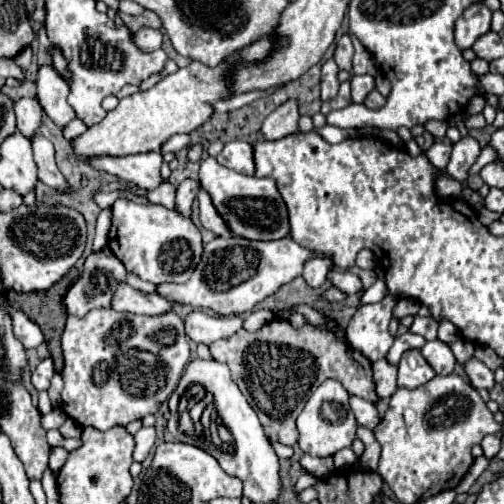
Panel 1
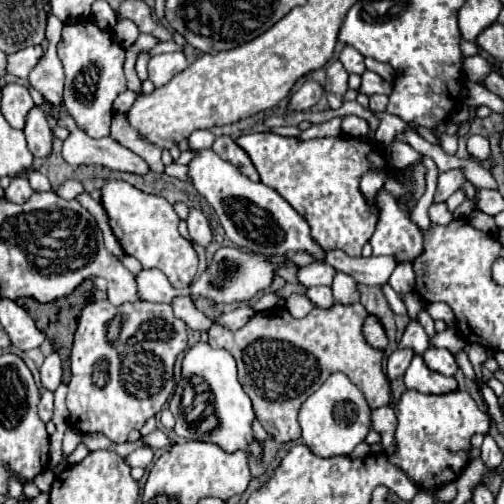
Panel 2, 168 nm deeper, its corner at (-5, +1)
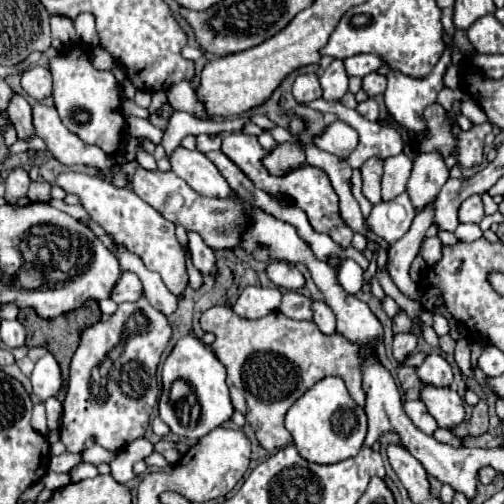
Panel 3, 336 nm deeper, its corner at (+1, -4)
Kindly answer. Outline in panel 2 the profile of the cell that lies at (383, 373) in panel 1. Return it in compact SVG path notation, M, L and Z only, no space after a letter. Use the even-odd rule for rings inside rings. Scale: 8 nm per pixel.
M397 349L395 353L391 353L391 357L387 359L387 375L391 381L407 371L413 355L415 355L413 349Z

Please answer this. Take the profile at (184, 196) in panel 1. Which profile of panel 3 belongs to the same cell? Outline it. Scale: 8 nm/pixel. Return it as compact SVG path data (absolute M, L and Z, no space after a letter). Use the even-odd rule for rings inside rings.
M187 232L189 236L189 250L191 250L191 256L193 256L193 264L199 272L205 272L205 274L213 274L215 272L215 254L209 246L205 246L205 242L201 242L201 236L197 232Z

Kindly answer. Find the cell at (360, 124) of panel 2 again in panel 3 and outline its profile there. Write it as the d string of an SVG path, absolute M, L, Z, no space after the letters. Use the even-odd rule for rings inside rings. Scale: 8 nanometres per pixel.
M333 60L319 80L327 102L339 102L347 94L347 74L341 60Z

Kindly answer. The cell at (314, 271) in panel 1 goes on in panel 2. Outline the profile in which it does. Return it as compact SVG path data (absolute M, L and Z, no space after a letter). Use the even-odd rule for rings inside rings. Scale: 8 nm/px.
M309 287L307 297L319 309L331 309L333 307L333 295L331 295L329 287Z

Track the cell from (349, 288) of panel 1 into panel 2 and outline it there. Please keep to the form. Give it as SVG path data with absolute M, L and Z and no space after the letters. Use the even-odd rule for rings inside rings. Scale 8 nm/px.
M311 263L297 269L297 281L305 287L313 285L331 285L335 269L327 263Z

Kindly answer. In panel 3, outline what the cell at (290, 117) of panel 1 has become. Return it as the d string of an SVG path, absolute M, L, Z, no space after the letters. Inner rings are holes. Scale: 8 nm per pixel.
M315 74L297 76L297 80L293 84L293 96L295 96L295 100L299 104L307 104L307 102L313 102L313 100L321 98L319 78Z

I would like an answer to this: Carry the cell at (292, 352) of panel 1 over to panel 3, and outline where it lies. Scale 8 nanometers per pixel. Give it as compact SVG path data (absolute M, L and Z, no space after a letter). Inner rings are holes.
M213 306L201 314L203 332L215 334L211 350L227 368L227 384L237 412L251 424L259 444L265 450L289 446L293 442L283 420L287 410L313 384L327 376L339 376L347 384L349 394L359 406L365 406L365 390L361 386L361 358L357 358L357 342L341 338L341 334L321 334L313 320L291 320L281 312L271 312L259 320L239 318L229 306Z

